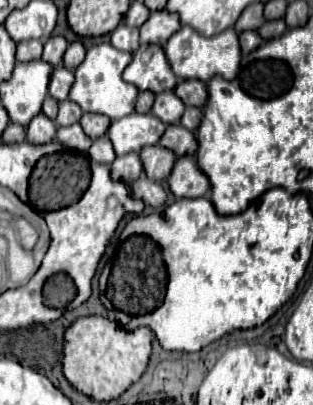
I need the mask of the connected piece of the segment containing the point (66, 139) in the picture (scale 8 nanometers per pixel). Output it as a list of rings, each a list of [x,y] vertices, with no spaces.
[[[79,123],[69,125],[69,127],[57,127],[57,141],[61,141],[65,147],[77,149],[77,151],[87,151],[91,147],[91,139],[85,135]]]

